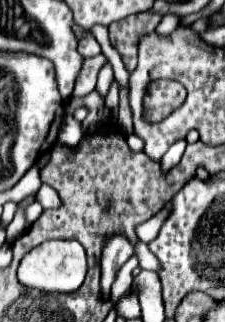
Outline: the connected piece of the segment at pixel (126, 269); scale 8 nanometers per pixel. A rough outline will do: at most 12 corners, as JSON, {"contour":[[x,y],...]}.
{"contour":[[135,254],[121,266],[111,288],[113,306],[133,284],[131,272],[139,266]]}

